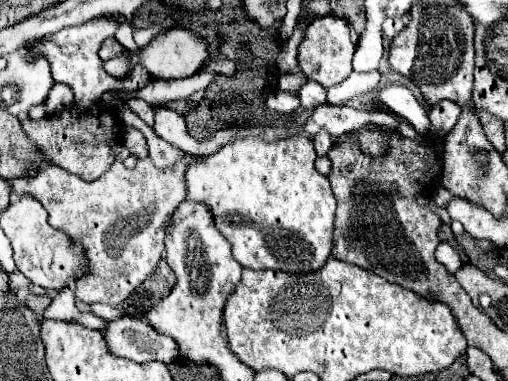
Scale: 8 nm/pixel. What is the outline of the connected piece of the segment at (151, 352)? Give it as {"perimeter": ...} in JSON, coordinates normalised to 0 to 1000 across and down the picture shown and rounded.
{"perimeter":[[[246,829],[215,845],[207,892],[226,934],[242,934],[262,950],[313,945],[321,955],[337,955],[352,934],[344,892],[305,871],[305,861],[278,835]]]}

